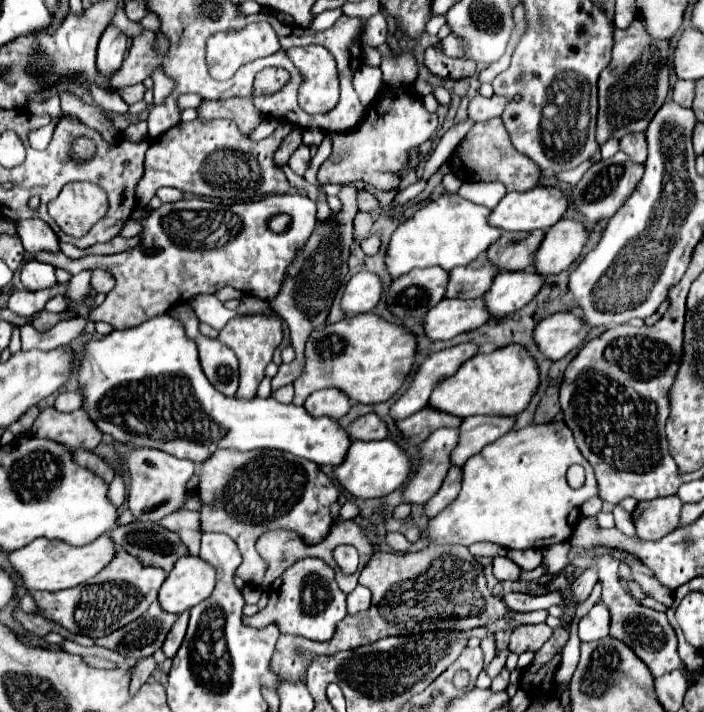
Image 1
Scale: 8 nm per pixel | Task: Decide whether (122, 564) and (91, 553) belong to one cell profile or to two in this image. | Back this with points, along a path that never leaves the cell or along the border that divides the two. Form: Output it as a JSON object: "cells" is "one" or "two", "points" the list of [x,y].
{"cells":"two","points":[[87,581],[93,579],[94,576],[97,576],[98,572],[101,572],[102,568],[105,568],[114,559],[116,548]]}

